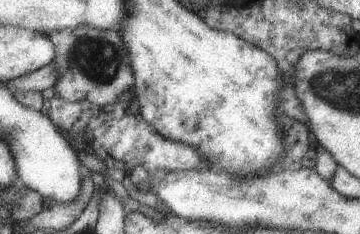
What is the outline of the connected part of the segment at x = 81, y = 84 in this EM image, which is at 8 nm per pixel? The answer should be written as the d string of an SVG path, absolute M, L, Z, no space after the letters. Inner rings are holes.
M77 25L63 30L53 29L48 37L56 49L56 57L52 62L57 71L57 80L53 85L55 96L70 103L90 100L99 106L105 106L134 94L136 78L119 30Z

